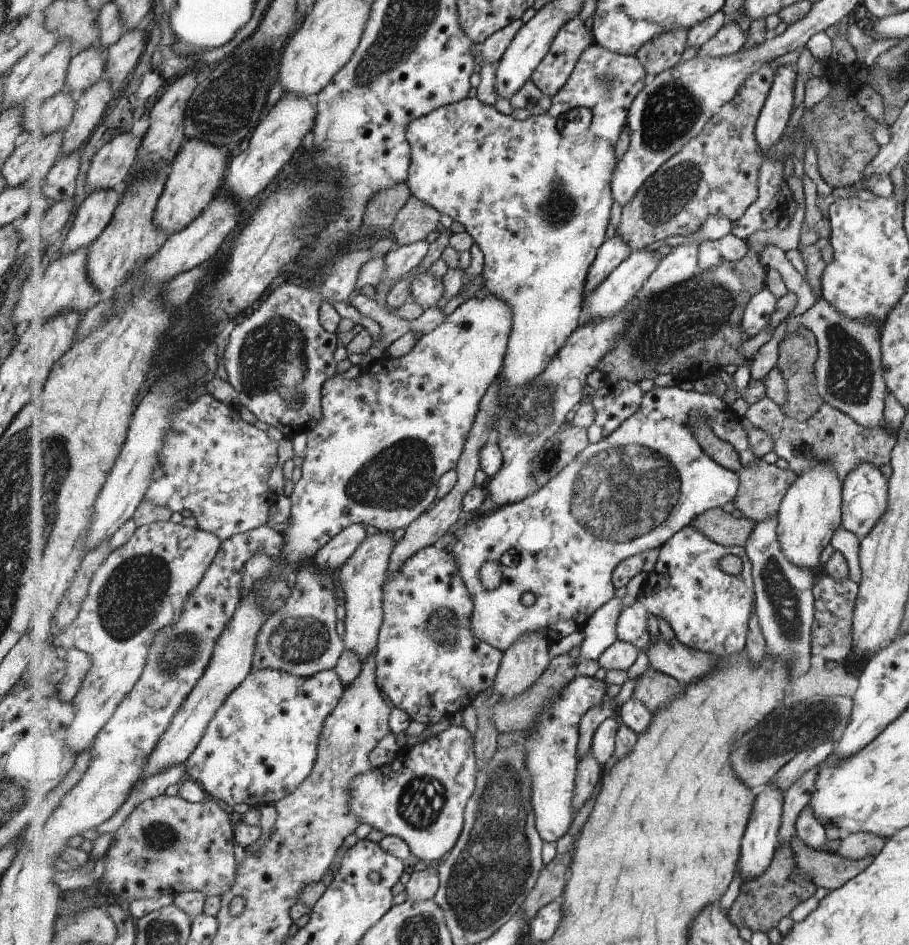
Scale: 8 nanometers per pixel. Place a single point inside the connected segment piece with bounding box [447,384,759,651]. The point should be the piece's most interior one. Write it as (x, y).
(629, 493)

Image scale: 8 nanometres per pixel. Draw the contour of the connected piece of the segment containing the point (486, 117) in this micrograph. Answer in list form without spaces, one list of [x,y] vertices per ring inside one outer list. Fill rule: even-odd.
[[[594,42],[579,59],[573,74],[565,83],[563,88],[551,98],[551,106],[548,111],[543,114],[530,114],[524,120],[517,120],[513,116],[499,112],[494,105],[488,105],[481,102],[479,97],[469,98],[459,101],[458,103],[450,104],[446,107],[434,110],[428,115],[416,118],[413,122],[407,125],[407,138],[413,150],[412,165],[410,168],[410,177],[407,180],[413,196],[424,200],[435,207],[441,214],[449,215],[453,220],[460,222],[465,226],[466,231],[473,238],[473,242],[477,243],[483,250],[486,258],[486,267],[482,272],[482,284],[490,290],[491,293],[499,295],[499,298],[506,300],[514,312],[514,326],[510,334],[510,342],[506,352],[505,364],[502,368],[502,412],[499,417],[496,417],[496,428],[491,441],[496,441],[496,436],[500,430],[500,422],[506,413],[506,406],[511,395],[517,389],[529,384],[534,378],[546,370],[547,365],[552,361],[552,358],[565,346],[567,339],[574,333],[574,330],[581,324],[581,316],[583,313],[584,290],[588,279],[588,274],[591,270],[591,265],[594,264],[598,256],[598,248],[603,246],[608,240],[607,228],[609,228],[609,216],[611,216],[611,208],[613,208],[613,177],[614,172],[618,168],[617,156],[615,156],[615,146],[617,140],[621,136],[621,132],[627,129],[628,118],[630,116],[631,105],[634,104],[635,97],[642,92],[646,85],[647,78],[646,66],[639,60],[637,55],[626,55],[616,53],[614,50],[609,50],[607,47],[601,46]],[[575,106],[589,107],[592,112],[592,121],[590,127],[582,133],[574,136],[563,136],[557,122],[559,118],[573,110]]]

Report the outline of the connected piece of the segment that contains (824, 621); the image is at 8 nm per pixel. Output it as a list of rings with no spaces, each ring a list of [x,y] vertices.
[[[819,573],[814,586],[816,617],[812,626],[812,654],[836,662],[843,661],[849,656],[853,644],[853,621],[859,593],[860,584],[853,579],[836,581],[827,574]]]

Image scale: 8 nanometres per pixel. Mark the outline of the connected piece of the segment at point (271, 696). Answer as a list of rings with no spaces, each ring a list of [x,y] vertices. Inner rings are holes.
[[[254,668],[219,708],[205,736],[185,763],[189,778],[197,781],[207,794],[230,807],[241,802],[255,808],[264,804],[275,805],[293,794],[311,776],[326,718],[342,700],[346,687],[336,668],[310,677],[300,677],[277,669]]]

